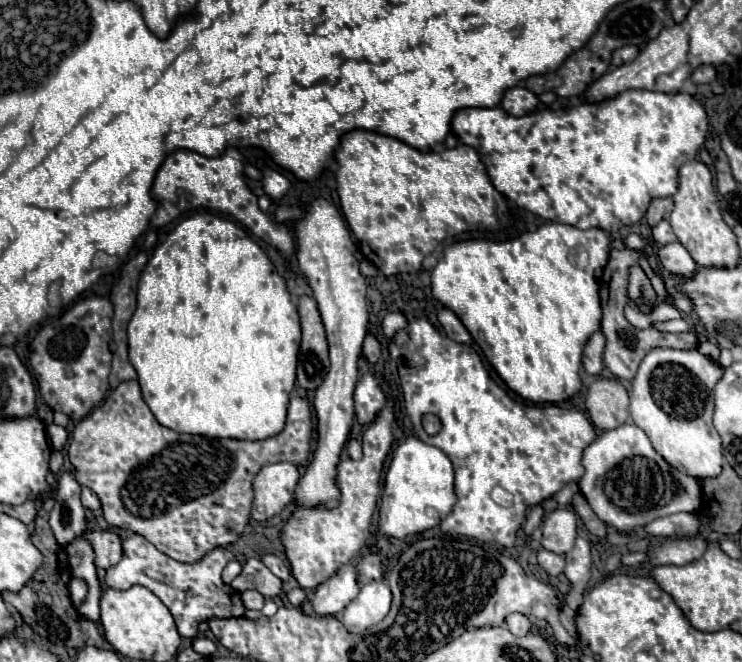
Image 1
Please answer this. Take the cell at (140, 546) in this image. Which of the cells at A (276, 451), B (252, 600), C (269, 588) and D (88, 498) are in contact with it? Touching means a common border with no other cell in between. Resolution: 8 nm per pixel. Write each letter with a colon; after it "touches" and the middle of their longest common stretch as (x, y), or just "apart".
A: touches (169, 555)
B: touches (242, 601)
C: touches (233, 588)
D: apart

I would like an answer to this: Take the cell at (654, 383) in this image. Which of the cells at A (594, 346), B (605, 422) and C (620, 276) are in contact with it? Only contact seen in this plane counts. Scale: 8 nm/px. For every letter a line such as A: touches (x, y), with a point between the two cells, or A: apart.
A: apart
B: touches (629, 404)
C: touches (658, 347)

